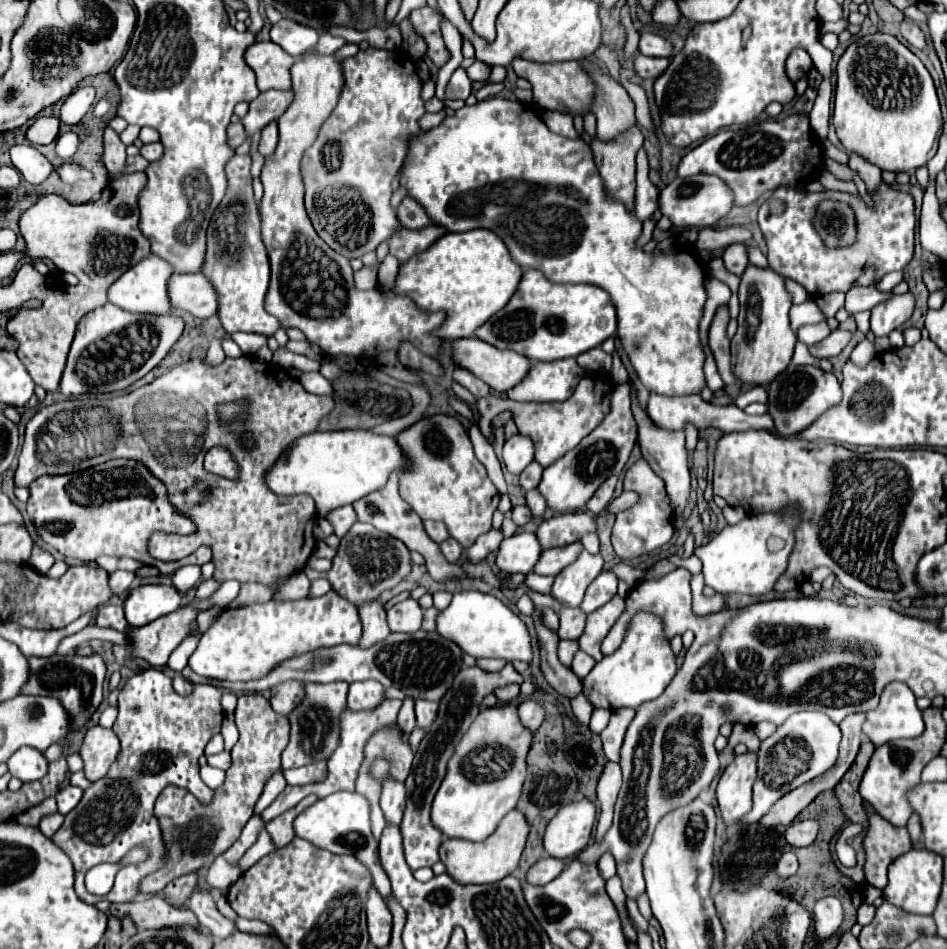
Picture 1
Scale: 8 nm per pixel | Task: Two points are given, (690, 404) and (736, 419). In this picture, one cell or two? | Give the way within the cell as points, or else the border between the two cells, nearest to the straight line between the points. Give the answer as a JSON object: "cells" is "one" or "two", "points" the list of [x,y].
{"cells":"one","points":[[693,415]]}

